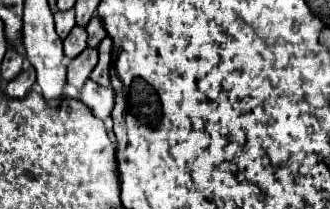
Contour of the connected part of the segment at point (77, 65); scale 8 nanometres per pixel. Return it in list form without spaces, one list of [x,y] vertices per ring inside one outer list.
[[[86,48],[78,58],[70,60],[70,64],[68,64],[68,84],[76,86],[80,90],[96,64],[98,64],[98,52],[94,48]]]

